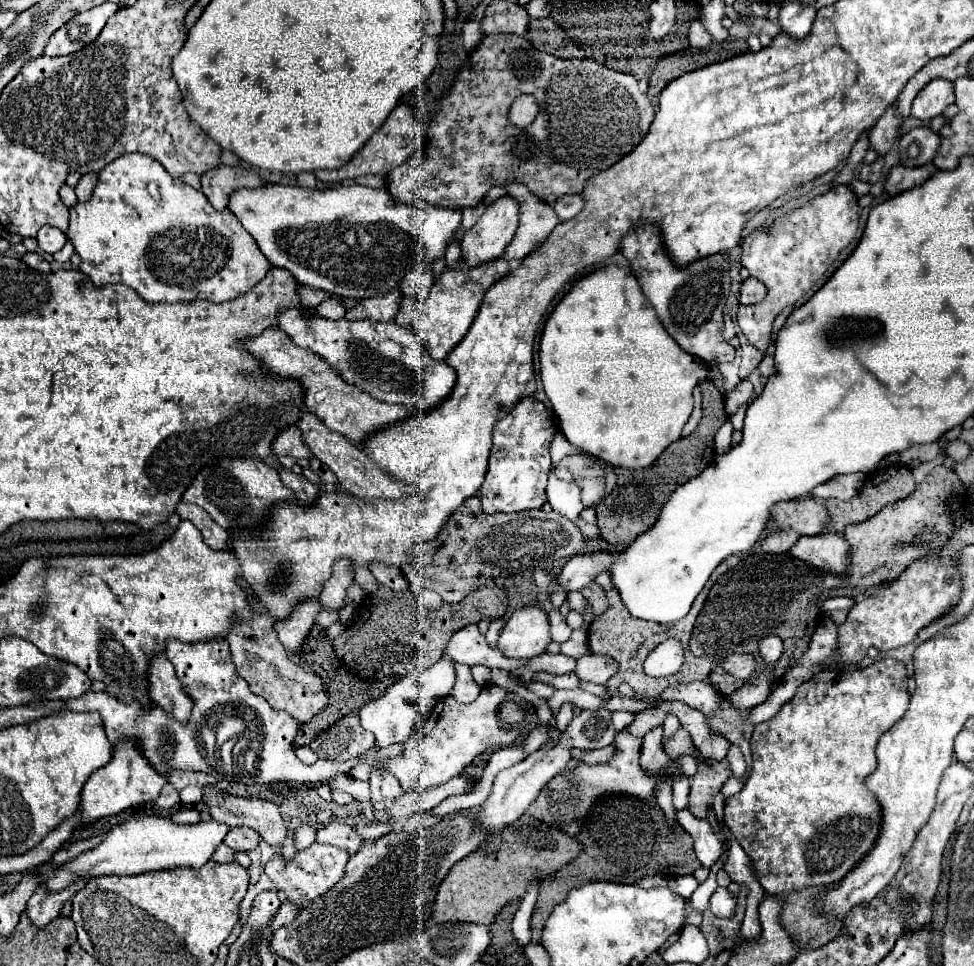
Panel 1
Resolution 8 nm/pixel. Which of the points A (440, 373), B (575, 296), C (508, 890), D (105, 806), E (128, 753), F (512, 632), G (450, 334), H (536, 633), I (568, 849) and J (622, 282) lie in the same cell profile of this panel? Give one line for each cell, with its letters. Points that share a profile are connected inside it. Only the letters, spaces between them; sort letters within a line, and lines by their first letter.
A
B J
C I
D E
F H
G

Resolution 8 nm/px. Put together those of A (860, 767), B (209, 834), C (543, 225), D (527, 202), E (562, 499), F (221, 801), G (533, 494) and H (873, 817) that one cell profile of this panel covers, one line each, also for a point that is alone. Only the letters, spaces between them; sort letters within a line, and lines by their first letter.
A H
B
C D
E
F
G

